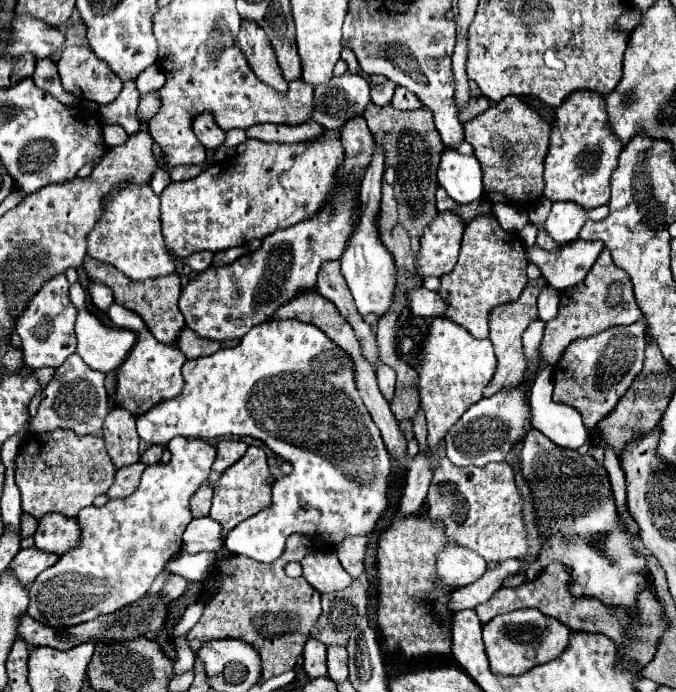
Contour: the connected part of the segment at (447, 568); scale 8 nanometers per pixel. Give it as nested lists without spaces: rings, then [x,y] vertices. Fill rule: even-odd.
[[[447,545],[437,553],[437,583],[447,587],[463,587],[477,581],[483,571],[487,571],[487,563],[479,553],[461,545]]]

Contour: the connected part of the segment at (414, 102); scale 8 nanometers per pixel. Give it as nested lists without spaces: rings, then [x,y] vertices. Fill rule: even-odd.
[[[397,87],[395,97],[393,97],[393,107],[395,109],[421,109],[423,105],[421,105],[421,101],[413,93],[409,93],[403,87]]]

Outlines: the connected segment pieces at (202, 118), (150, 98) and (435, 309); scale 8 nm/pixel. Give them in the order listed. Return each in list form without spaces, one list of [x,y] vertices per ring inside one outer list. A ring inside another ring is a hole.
[[[207,111],[201,115],[195,115],[191,127],[193,127],[193,133],[197,135],[197,139],[201,141],[201,145],[205,149],[213,151],[213,149],[221,147],[225,141],[225,131],[215,125],[215,119]]]
[[[151,91],[147,95],[141,95],[139,99],[139,107],[137,107],[137,117],[139,121],[151,121],[151,117],[161,109],[161,99],[157,91]]]
[[[425,287],[407,291],[407,303],[409,303],[409,309],[413,315],[427,317],[427,319],[441,317],[441,313],[445,313],[445,309],[447,309],[445,301],[435,291],[429,291]]]

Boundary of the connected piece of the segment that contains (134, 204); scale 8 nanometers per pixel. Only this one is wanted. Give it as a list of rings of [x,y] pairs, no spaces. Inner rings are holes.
[[[127,185],[119,193],[113,193],[105,201],[103,217],[89,233],[89,251],[91,259],[99,259],[101,263],[109,263],[129,279],[157,279],[169,273],[175,273],[175,261],[167,253],[161,235],[161,219],[159,219],[159,197],[147,185]]]

